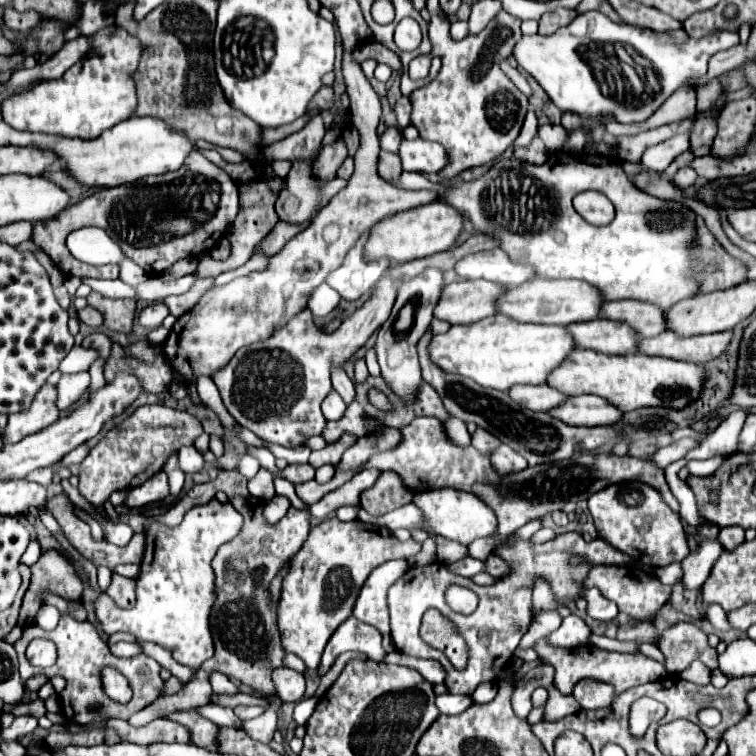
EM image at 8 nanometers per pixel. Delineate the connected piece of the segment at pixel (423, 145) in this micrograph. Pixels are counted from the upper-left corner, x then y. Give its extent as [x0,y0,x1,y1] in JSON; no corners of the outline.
[400,138,448,174]

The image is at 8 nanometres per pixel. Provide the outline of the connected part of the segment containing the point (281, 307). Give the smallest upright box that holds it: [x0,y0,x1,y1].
[124,52,438,404]

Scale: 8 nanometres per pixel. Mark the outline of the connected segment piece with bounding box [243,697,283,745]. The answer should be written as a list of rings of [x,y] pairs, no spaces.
[[[281,698],[270,703],[269,708],[259,717],[243,721],[243,729],[254,740],[268,745],[277,728],[277,711],[283,704]]]

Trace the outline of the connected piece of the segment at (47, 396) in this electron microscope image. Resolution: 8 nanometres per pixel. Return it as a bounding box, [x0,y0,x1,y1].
[4,384,60,442]

